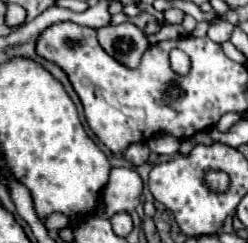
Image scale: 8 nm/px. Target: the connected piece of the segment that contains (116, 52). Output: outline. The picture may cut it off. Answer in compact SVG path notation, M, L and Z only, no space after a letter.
M128 22L118 26L104 26L104 28L98 28L96 32L98 32L100 46L118 62L130 68L136 68L140 64L144 50L150 46L144 36L144 30Z

